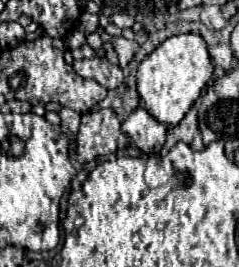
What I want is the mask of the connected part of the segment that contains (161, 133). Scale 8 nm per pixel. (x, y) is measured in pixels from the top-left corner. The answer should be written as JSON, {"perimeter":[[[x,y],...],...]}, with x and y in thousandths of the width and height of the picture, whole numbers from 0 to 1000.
{"perimeter":[[[573,401],[506,468],[515,498],[531,498],[565,543],[615,581],[669,573],[690,536],[690,468],[623,431],[607,401]]]}

